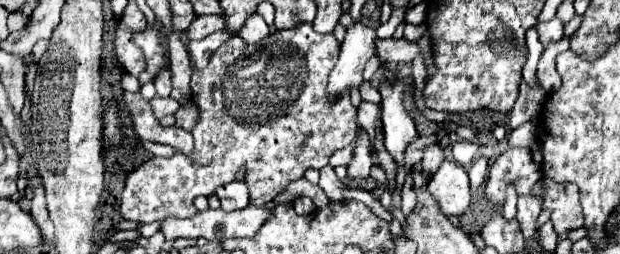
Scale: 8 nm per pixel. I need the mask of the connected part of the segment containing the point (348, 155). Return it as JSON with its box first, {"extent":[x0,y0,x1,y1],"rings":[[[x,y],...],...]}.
{"extent":[330,140,356,166],"rings":[[[356,140],[350,146],[346,146],[342,150],[336,150],[330,158],[330,166],[348,166],[354,158],[354,146],[356,146]]]}

